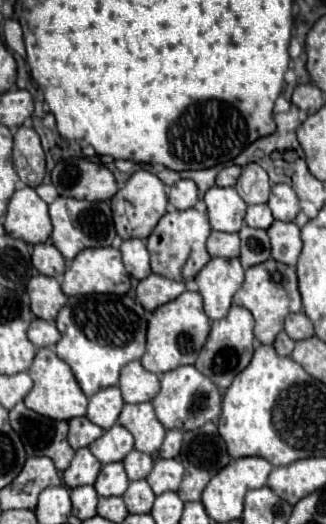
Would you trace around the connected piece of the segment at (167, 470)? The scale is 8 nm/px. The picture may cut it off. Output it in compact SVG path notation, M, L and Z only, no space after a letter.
M159 458L155 462L151 474L147 476L147 482L153 488L153 492L159 496L167 490L177 490L181 484L181 476L183 476L183 466L181 466L181 462L177 462L177 458L173 458L173 460Z

